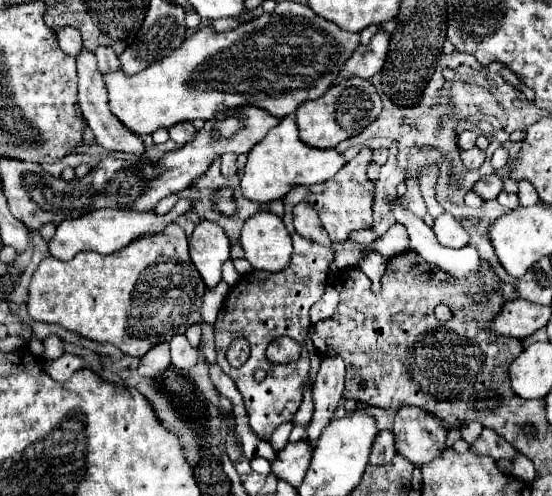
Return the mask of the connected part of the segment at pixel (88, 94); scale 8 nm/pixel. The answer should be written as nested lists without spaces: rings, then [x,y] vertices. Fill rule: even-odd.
[[[82,49],[82,53],[76,57],[76,63],[78,63],[78,101],[80,101],[78,105],[82,109],[82,115],[88,123],[88,127],[94,131],[98,145],[102,145],[108,151],[122,151],[122,153],[136,155],[140,161],[150,163],[150,159],[146,157],[144,143],[134,133],[130,133],[126,127],[122,127],[122,123],[118,123],[118,119],[110,113],[106,85],[104,85],[104,79],[102,79],[102,73],[96,67],[96,57],[90,51]]]

